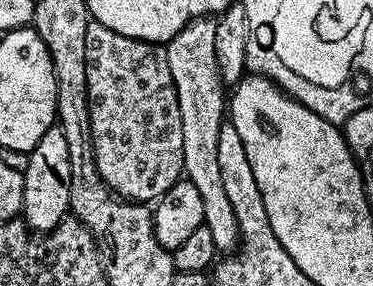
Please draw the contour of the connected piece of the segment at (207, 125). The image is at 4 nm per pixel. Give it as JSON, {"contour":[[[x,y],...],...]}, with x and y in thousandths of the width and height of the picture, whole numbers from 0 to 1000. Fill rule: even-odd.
{"contour":[[[547,59],[507,73],[475,129],[442,154],[453,255],[464,255],[464,297],[475,311],[475,353],[485,367],[485,535],[491,612],[539,675],[550,713],[544,790],[571,815],[571,843],[590,885],[619,885],[641,846],[635,759],[625,759],[625,717],[603,678],[592,587],[582,552],[582,503],[592,483],[592,437],[603,423],[603,294],[582,241],[582,196],[571,129],[582,119],[574,63]]]}

